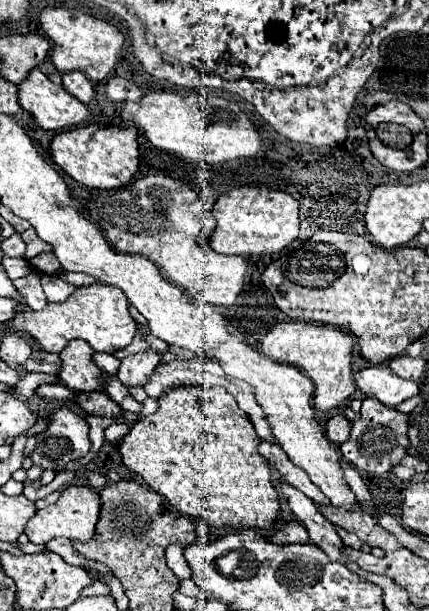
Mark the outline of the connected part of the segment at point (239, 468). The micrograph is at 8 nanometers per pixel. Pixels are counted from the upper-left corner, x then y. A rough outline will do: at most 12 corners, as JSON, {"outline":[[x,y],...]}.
{"outline":[[177,386],[119,442],[185,516],[269,530],[259,436],[219,386]]}

